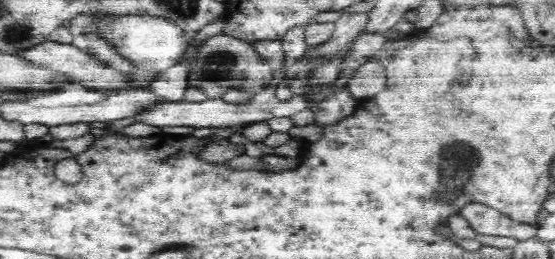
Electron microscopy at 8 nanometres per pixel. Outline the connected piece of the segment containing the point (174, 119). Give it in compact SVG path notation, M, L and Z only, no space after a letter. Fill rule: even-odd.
M267 85L260 93L253 94L251 100L248 103L233 104L226 103L223 99L209 99L202 103L188 103L185 101L177 101L173 104L164 104L160 107L151 109L148 113L137 117L138 122L147 123L151 126L163 127L191 127L191 128L215 128L223 127L223 125L235 125L235 123L249 123L255 122L256 125L250 126L242 136L245 139L249 139L253 143L262 143L273 133L267 125L261 123L267 119L275 117L289 118L289 115L297 113L303 109L310 108L307 104L307 100L303 100L299 97L291 99L291 101L281 102L277 98L275 87Z

